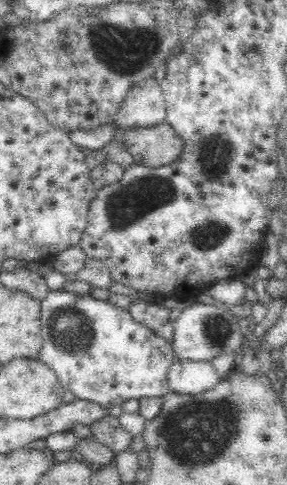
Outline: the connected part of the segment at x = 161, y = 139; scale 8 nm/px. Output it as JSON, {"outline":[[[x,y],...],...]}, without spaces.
{"outline":[[[166,122],[150,128],[128,128],[124,132],[124,146],[133,156],[134,164],[164,167],[182,154],[182,138]]]}

